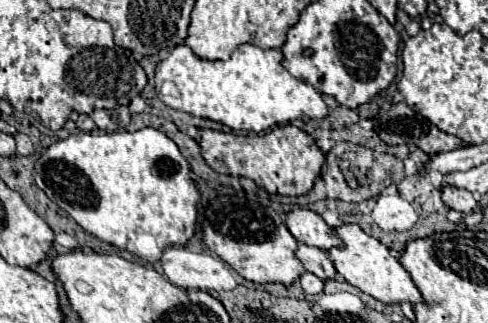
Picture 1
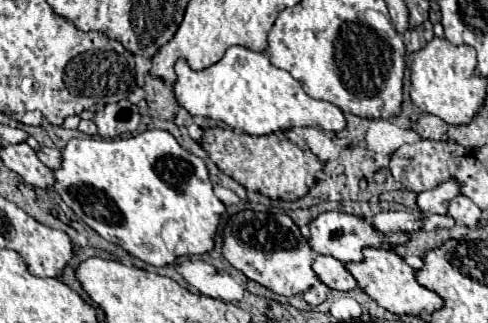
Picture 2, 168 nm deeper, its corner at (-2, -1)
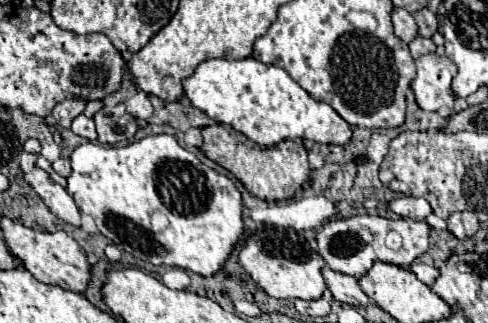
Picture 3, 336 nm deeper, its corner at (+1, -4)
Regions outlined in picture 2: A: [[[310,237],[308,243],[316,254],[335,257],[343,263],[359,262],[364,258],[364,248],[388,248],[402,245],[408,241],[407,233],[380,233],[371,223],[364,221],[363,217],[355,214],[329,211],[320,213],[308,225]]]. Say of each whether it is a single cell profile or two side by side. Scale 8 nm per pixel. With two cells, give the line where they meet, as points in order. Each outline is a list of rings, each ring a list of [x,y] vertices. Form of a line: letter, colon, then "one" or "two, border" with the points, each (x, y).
A: one

